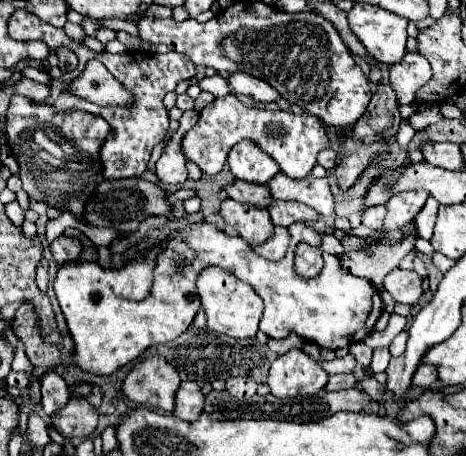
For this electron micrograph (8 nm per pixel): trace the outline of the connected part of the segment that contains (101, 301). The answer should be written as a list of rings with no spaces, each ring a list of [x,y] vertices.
[[[206,222],[186,226],[184,230],[172,234],[176,236],[176,242],[168,244],[164,250],[164,254],[172,254],[172,284],[166,286],[168,290],[158,290],[154,278],[150,296],[144,300],[132,300],[132,294],[126,292],[126,286],[130,284],[118,284],[116,270],[104,270],[96,262],[60,266],[54,292],[74,342],[74,364],[84,372],[106,376],[136,360],[148,346],[178,338],[192,324],[192,318],[200,308],[194,282],[198,272],[208,264],[226,268],[256,290],[256,294],[264,300],[260,330],[270,338],[284,338],[292,330],[330,350],[362,342],[382,314],[378,290],[374,290],[370,280],[344,272],[340,258],[328,252],[322,254],[324,268],[316,278],[306,280],[298,276],[292,270],[292,252],[296,244],[306,242],[320,246],[320,238],[304,222],[294,222],[287,229],[290,232],[288,254],[280,262],[270,262],[256,256],[240,236],[230,236]]]

